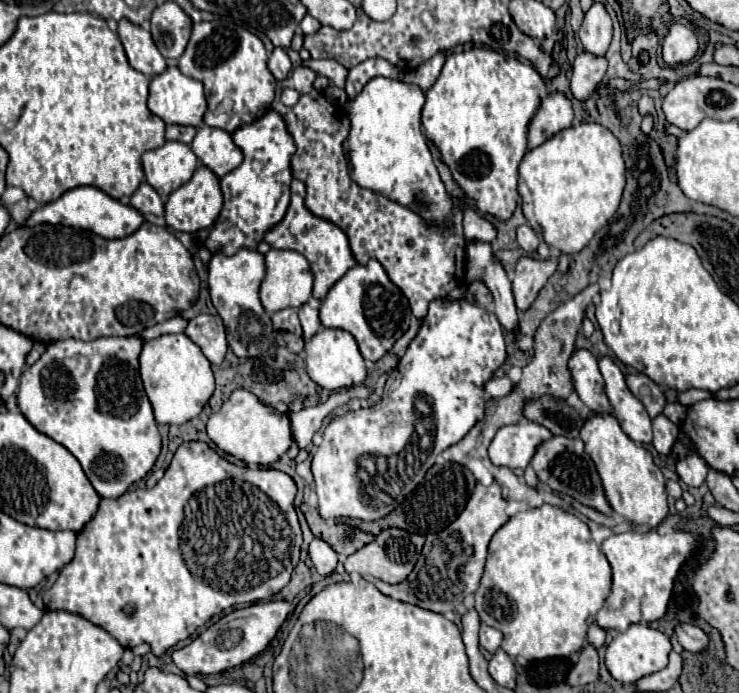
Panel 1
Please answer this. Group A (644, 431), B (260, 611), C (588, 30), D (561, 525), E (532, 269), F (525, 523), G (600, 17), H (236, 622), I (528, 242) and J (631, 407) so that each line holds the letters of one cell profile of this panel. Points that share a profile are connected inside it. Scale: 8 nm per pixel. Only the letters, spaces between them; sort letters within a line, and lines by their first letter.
A J
B H
C G
D F
E
I

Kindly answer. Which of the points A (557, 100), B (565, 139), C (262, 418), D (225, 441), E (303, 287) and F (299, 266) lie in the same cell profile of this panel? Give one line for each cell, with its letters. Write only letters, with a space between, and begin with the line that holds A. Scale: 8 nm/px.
A
B
C D
E F

